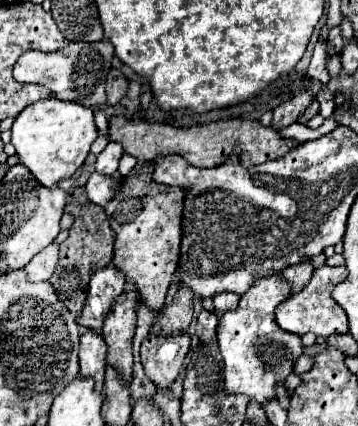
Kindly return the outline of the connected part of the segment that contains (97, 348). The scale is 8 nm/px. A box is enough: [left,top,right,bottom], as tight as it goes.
[80,330,106,390]

